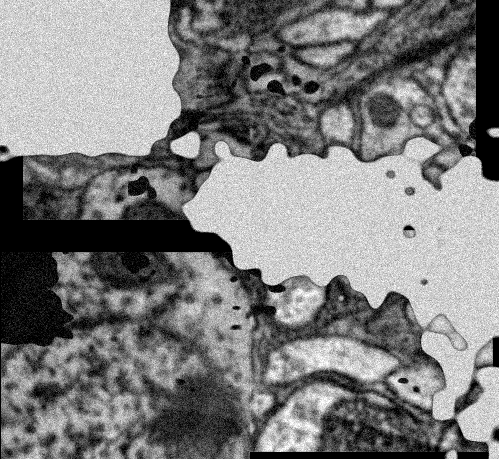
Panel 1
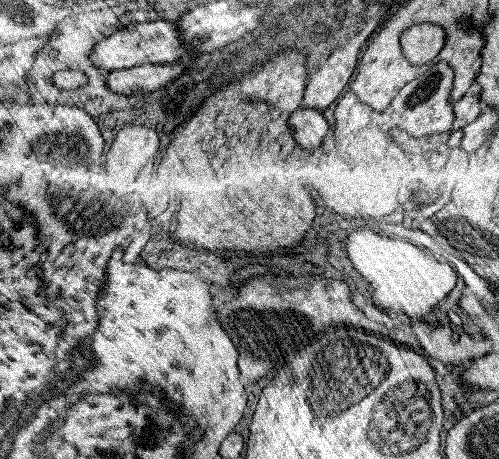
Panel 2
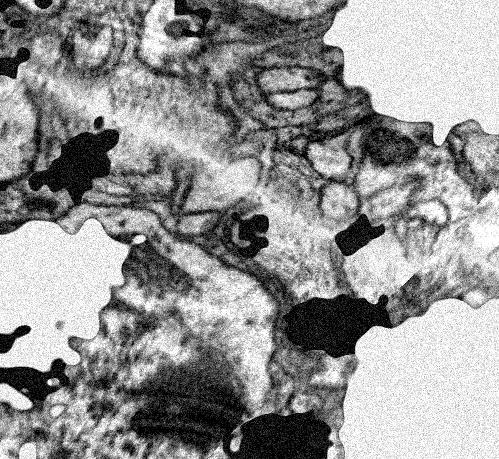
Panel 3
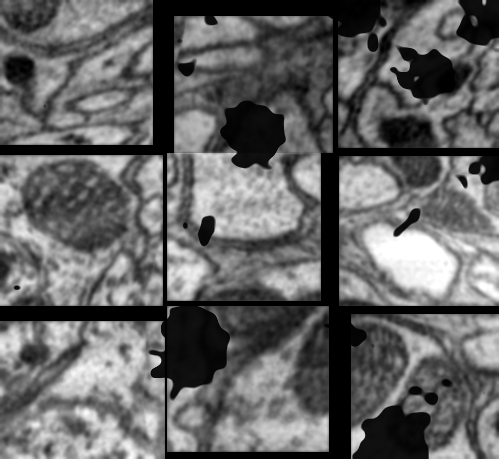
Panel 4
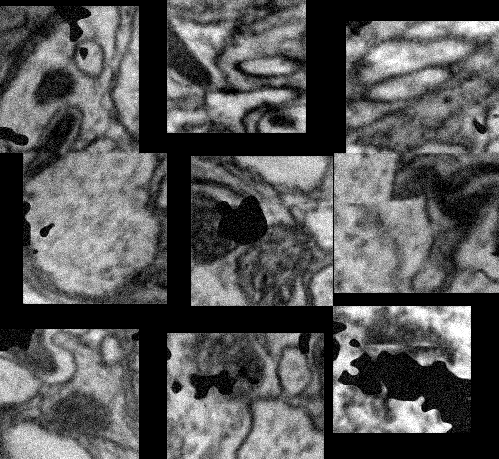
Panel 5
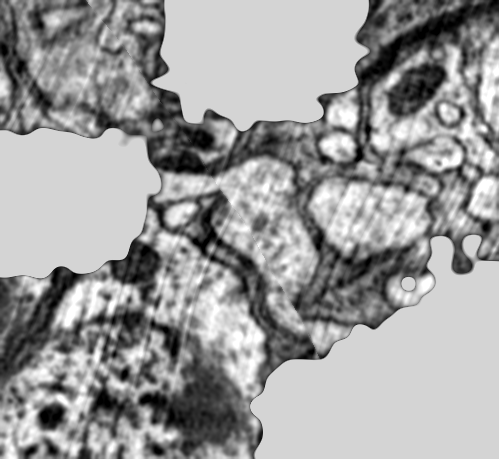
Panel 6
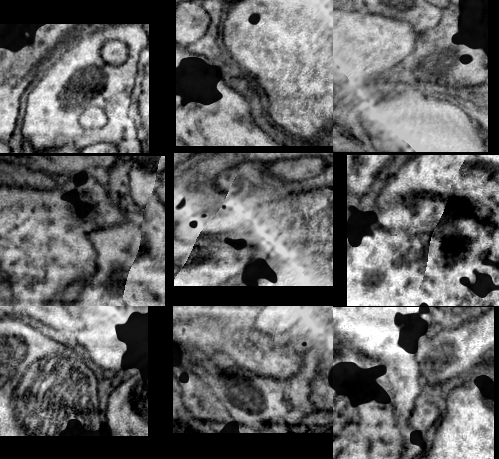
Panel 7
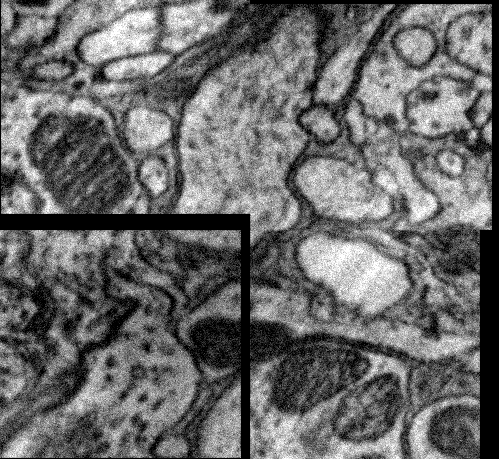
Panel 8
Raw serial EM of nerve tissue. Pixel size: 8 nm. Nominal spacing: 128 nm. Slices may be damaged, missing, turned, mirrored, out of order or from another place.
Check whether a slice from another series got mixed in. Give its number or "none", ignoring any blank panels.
none

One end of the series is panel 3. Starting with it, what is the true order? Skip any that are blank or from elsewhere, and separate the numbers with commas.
3, 1, 6, 7, 5, 4, 2, 8

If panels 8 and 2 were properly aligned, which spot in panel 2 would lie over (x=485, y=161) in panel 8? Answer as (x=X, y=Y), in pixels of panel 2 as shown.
(x=466, y=158)

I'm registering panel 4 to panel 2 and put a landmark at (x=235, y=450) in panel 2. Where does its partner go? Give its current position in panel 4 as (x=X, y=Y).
(x=182, y=423)

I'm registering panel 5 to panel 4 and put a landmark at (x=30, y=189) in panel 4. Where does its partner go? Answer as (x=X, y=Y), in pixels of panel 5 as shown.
(x=193, y=339)

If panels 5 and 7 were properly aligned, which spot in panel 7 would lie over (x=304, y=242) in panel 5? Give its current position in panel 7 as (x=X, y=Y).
(x=88, y=361)

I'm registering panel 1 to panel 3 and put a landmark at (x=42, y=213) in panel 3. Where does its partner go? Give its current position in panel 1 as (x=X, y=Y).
(x=62, y=194)

